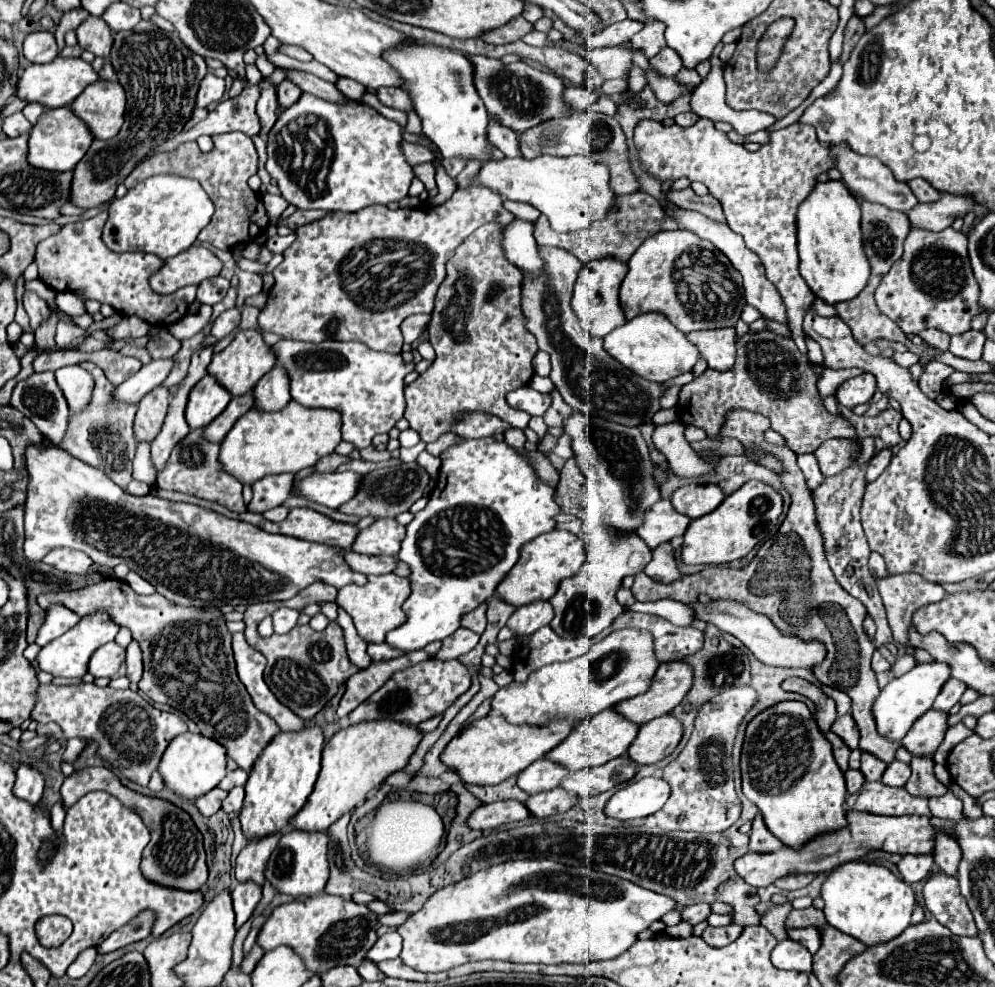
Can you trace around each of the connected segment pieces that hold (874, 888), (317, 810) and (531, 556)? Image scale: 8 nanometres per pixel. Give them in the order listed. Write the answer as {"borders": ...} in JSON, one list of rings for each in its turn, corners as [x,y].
{"borders":[[[[850,861],[840,865],[822,885],[822,899],[826,901],[826,921],[842,933],[848,933],[868,947],[892,941],[906,927],[916,905],[914,891],[900,877],[882,865]]],[[[366,721],[366,723],[358,723],[358,725],[350,725],[346,729],[340,729],[324,747],[322,769],[320,769],[318,781],[314,785],[314,791],[308,797],[306,805],[300,809],[298,817],[294,817],[290,821],[290,827],[302,829],[302,831],[326,831],[338,817],[342,817],[344,813],[362,805],[366,801],[368,793],[372,789],[378,789],[388,775],[404,769],[422,737],[424,737],[424,733],[416,725],[402,723],[402,721]]],[[[552,529],[550,533],[538,535],[534,541],[522,547],[518,563],[502,581],[502,585],[498,585],[496,595],[514,607],[522,607],[538,599],[550,599],[556,593],[560,581],[578,573],[584,561],[586,561],[584,539],[570,531]]]]}

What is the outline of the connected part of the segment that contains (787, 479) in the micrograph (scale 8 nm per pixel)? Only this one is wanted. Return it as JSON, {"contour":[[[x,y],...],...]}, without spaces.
{"contour":[[[733,409],[726,414],[726,419],[720,435],[722,437],[736,437],[744,445],[745,455],[752,459],[752,447],[760,445],[766,451],[776,455],[782,465],[784,473],[780,475],[786,491],[792,495],[790,511],[774,539],[764,543],[752,563],[742,569],[719,565],[706,567],[700,573],[686,575],[680,581],[662,585],[652,581],[646,573],[638,573],[632,585],[632,593],[636,601],[658,601],[658,599],[674,599],[682,603],[694,603],[700,593],[706,593],[710,599],[736,599],[744,603],[748,609],[770,617],[776,629],[794,633],[806,641],[816,639],[826,645],[826,661],[822,661],[820,685],[830,685],[834,689],[844,691],[852,699],[852,717],[860,729],[860,749],[872,753],[886,765],[894,761],[894,755],[900,747],[898,741],[886,741],[876,731],[876,723],[872,717],[872,703],[878,697],[880,689],[876,683],[876,673],[870,667],[870,657],[874,653],[872,639],[864,633],[862,621],[866,617],[866,607],[860,601],[854,601],[834,579],[832,569],[828,567],[824,545],[820,531],[816,527],[816,513],[810,489],[806,479],[796,465],[797,455],[790,453],[784,445],[774,445],[764,439],[764,431],[770,429],[770,421],[760,413]]]}

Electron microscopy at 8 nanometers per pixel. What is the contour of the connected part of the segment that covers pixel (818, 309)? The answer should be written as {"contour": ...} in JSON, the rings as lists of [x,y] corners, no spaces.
{"contour":[[[817,297],[813,301],[813,305],[814,305],[814,312],[817,315],[820,315],[822,317],[837,316],[837,312],[836,309],[834,309],[834,306],[824,303],[824,301],[818,299]]]}

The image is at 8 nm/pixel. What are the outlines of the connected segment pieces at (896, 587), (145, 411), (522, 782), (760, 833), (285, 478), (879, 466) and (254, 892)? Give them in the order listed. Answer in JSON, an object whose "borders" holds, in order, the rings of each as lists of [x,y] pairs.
{"borders":[[[[904,573],[886,577],[878,581],[878,589],[882,595],[882,603],[886,607],[888,623],[892,629],[892,637],[900,645],[908,645],[908,631],[910,631],[910,617],[912,613],[926,603],[940,601],[946,591],[916,573]]],[[[162,385],[146,393],[146,397],[142,397],[142,401],[138,403],[136,419],[134,419],[134,435],[138,443],[154,441],[154,437],[160,433],[160,427],[164,423],[168,403],[170,403],[170,393]]],[[[542,757],[518,775],[518,787],[524,789],[528,795],[534,795],[558,787],[566,775],[568,775],[566,767]]],[[[758,815],[758,817],[754,819],[754,823],[752,823],[748,849],[750,849],[752,853],[774,853],[774,851],[782,849],[782,841],[778,841],[778,837],[774,837],[774,835],[766,829],[766,825],[764,825],[764,821],[762,821],[760,815]]],[[[278,473],[270,477],[262,477],[262,481],[256,481],[252,487],[252,501],[248,505],[254,513],[264,513],[272,507],[278,507],[290,493],[290,483],[294,481],[294,473]]],[[[882,449],[882,451],[878,451],[878,453],[870,459],[870,463],[868,463],[866,479],[868,479],[868,481],[874,481],[874,479],[876,479],[876,477],[890,465],[890,459],[892,459],[890,449]]],[[[238,883],[232,889],[232,899],[234,899],[234,913],[236,913],[236,929],[240,929],[252,915],[254,907],[262,899],[262,889],[254,883]]]]}

